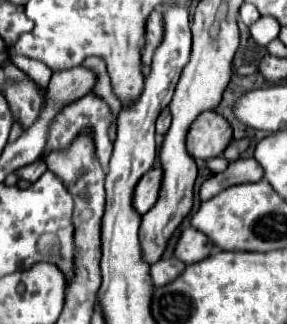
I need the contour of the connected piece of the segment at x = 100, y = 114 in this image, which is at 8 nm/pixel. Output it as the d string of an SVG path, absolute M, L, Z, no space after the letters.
M86 94L84 98L80 98L74 104L66 106L54 118L52 128L50 128L50 138L48 138L46 152L70 146L72 140L76 138L76 134L82 128L92 126L94 140L96 140L96 154L100 158L102 168L106 170L110 154L112 154L112 142L108 140L108 134L106 134L110 122L112 122L112 114L110 114L106 102L100 100L94 94Z

